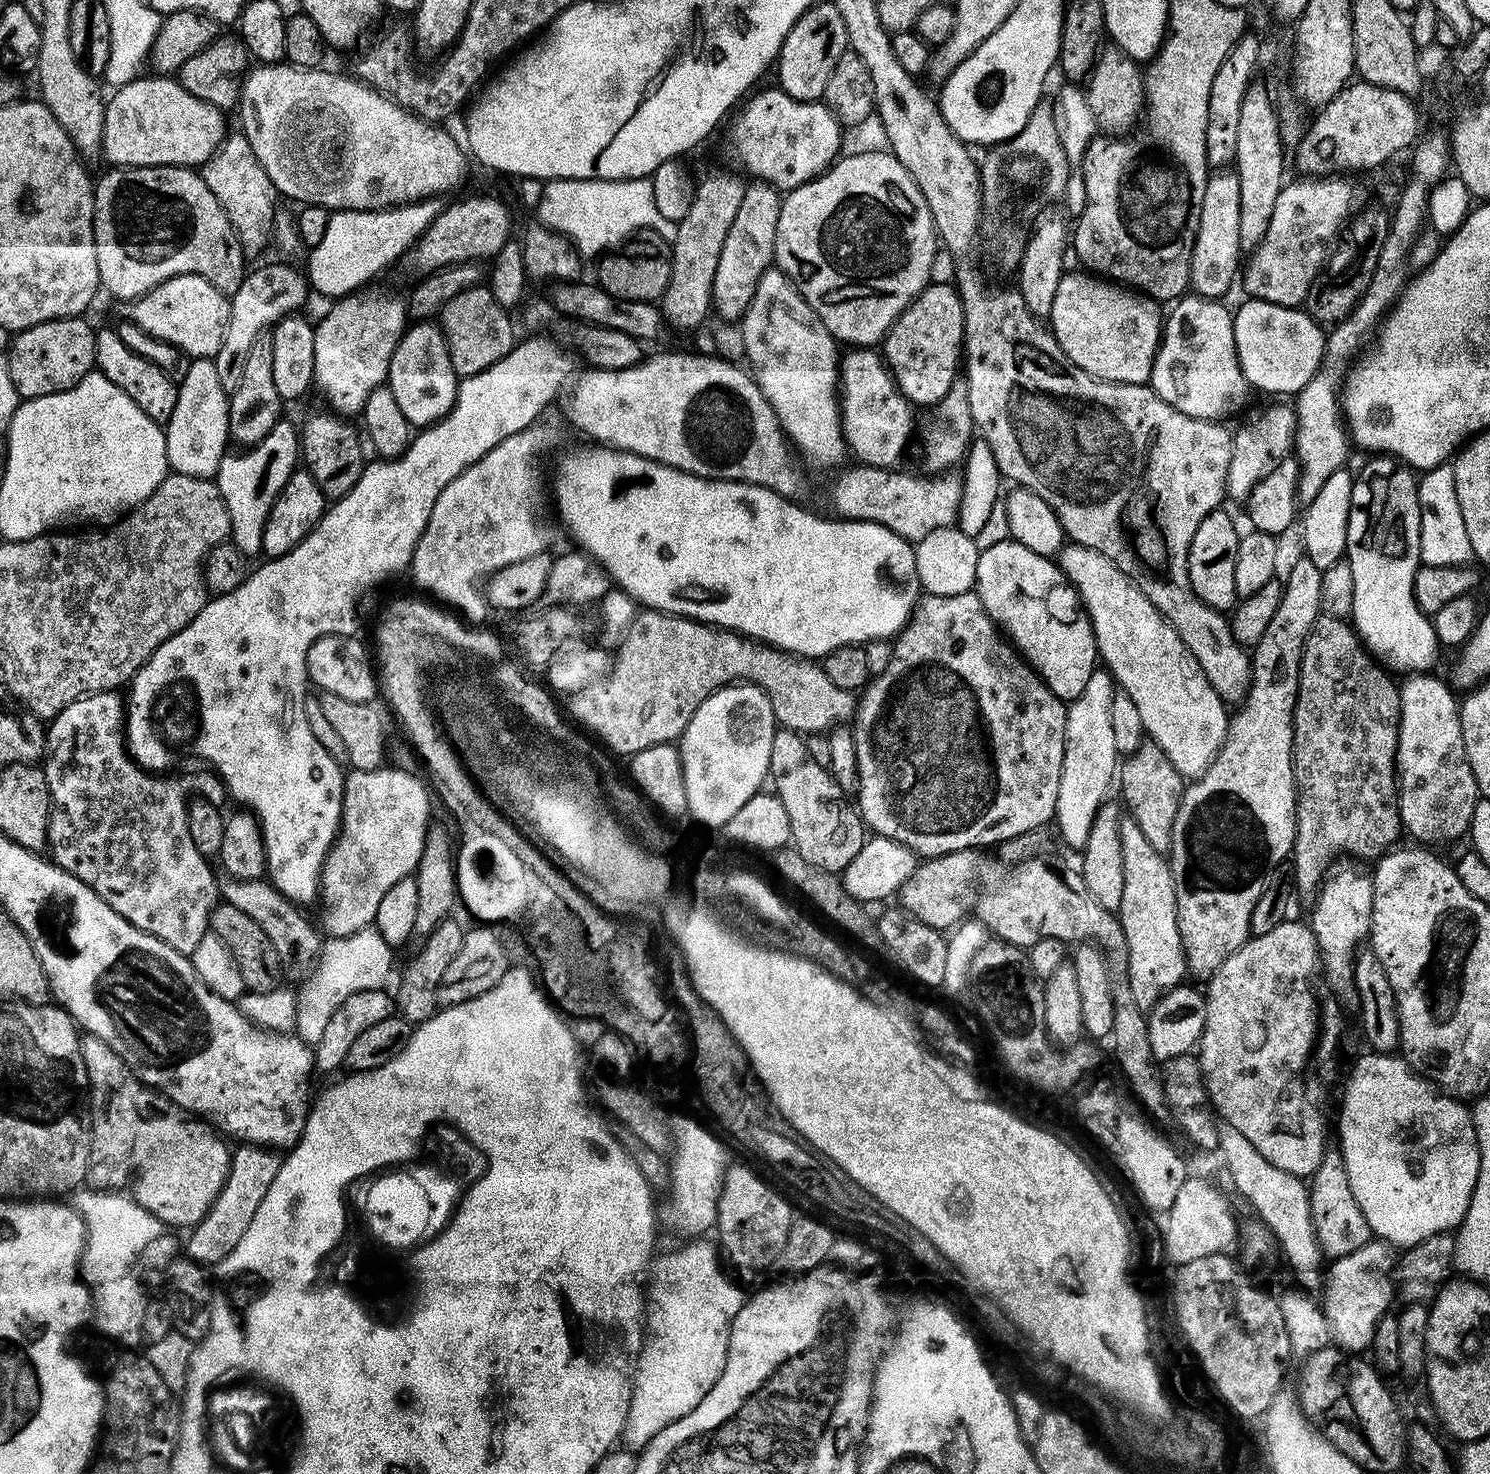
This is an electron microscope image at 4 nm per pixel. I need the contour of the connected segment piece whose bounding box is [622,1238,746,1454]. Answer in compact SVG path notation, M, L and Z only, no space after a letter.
M693 1239L686 1248L680 1248L677 1252L668 1252L664 1257L655 1261L654 1267L650 1272L650 1283L646 1288L646 1335L644 1338L644 1346L640 1350L640 1358L636 1362L636 1376L632 1380L632 1397L630 1398L630 1410L628 1417L624 1423L622 1433L622 1444L625 1444L633 1454L643 1452L644 1448L657 1434L662 1431L667 1424L672 1424L678 1418L682 1418L686 1414L690 1414L690 1410L694 1410L694 1406L698 1406L698 1402L702 1402L702 1398L706 1398L706 1394L714 1386L714 1382L718 1382L718 1378L722 1374L722 1370L726 1366L726 1358L728 1357L728 1343L730 1342L730 1330L736 1315L744 1306L746 1292L743 1292L726 1273L720 1269L720 1264L716 1261L718 1258L718 1248L715 1243L707 1244L707 1239Z

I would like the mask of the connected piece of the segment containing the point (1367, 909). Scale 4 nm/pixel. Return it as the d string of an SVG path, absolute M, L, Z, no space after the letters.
M1339 863L1329 867L1318 889L1310 927L1316 936L1316 945L1320 947L1320 959L1327 979L1340 988L1351 989L1360 940L1367 941L1372 931L1372 877L1360 869L1363 867L1359 863Z

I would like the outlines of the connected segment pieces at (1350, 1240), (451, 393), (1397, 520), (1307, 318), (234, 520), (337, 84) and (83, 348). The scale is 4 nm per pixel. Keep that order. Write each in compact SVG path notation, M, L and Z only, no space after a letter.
M1325 1151L1318 1170L1312 1173L1308 1189L1308 1206L1312 1216L1312 1226L1316 1231L1316 1241L1320 1244L1325 1257L1349 1256L1370 1238L1368 1223L1362 1210L1358 1210L1358 1202L1354 1202L1354 1194L1350 1190L1350 1178L1346 1174L1344 1158L1339 1151Z
M432 322L413 323L394 350L386 381L394 398L398 398L398 406L402 414L406 414L408 423L427 426L443 418L456 401L457 383L456 371L448 361L448 346L444 342L443 331Z
M1387 454L1373 455L1365 462L1364 469L1355 473L1350 518L1346 526L1346 561L1354 576L1350 624L1356 629L1356 635L1363 640L1365 648L1385 669L1393 673L1427 673L1436 660L1438 641L1430 616L1419 608L1415 600L1415 574L1422 565L1418 476L1408 465Z
M1245 299L1245 303L1233 313L1235 350L1238 354L1239 366L1253 389L1260 389L1268 394L1298 394L1310 378L1323 364L1325 342L1327 340L1323 327L1311 315L1300 308L1278 306L1265 300Z
M282 418L273 426L270 434L266 434L266 438L240 451L244 452L232 452L221 458L214 479L230 514L230 543L245 558L253 558L261 555L262 530L266 526L266 518L282 486L286 486L292 473L297 471L301 459L297 425L292 425L288 418Z
M281 62L279 64L260 64L259 66L253 67L251 71L245 75L241 85L240 85L240 99L238 101L238 113L240 112L240 120L244 123L244 128L242 128L242 134L250 142L250 146L254 150L254 154L258 158L258 162L262 162L262 170L266 170L266 174L270 174L270 182L275 186L277 193L281 197L289 196L292 200L300 200L301 205L305 204L317 204L323 208L329 210L339 210L339 209L348 209L350 211L370 211L372 209L388 209L394 208L396 205L410 204L420 200L425 200L428 197L440 198L443 197L443 192L452 192L464 179L468 176L468 160L469 157L466 155L465 149L462 147L460 149L460 144L451 136L450 133L444 129L444 126L437 126L435 123L429 123L427 120L420 119L412 111L408 111L402 105L397 104L391 96L384 95L383 92L375 90L371 85L366 84L363 80L357 79L355 75L349 74L349 76L339 76L336 72L322 72L319 67L315 68L300 68L293 67L292 64L288 62Z
M67 316L50 322L42 322L38 326L30 326L26 330L15 333L11 337L6 359L10 382L14 386L17 397L21 401L33 400L39 396L65 392L78 382L82 382L82 378L86 378L88 373L96 368L96 334L97 329L91 328L80 316Z

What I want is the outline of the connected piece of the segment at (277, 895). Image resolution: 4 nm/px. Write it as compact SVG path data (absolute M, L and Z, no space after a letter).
M224 878L219 881L219 895L223 903L238 906L242 914L254 918L262 934L270 938L270 946L278 953L278 962L284 968L284 975L290 981L303 982L312 975L316 961L320 958L322 938L316 934L315 928L303 916L301 909L285 898L267 879L234 880Z

